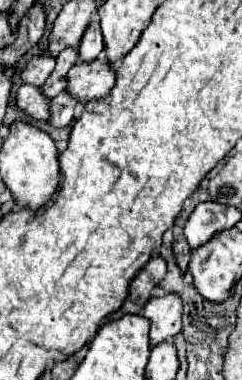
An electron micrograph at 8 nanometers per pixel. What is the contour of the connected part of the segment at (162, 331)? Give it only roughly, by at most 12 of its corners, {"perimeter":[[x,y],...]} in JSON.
{"perimeter":[[178,294],[154,296],[142,314],[150,320],[152,346],[182,330]]}

